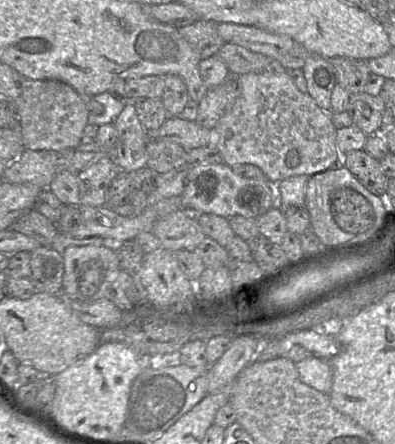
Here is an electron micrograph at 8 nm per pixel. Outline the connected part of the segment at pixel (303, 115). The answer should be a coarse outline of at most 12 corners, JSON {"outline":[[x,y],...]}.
{"outline":[[289,71],[237,76],[213,130],[229,166],[277,184],[342,155]]}

